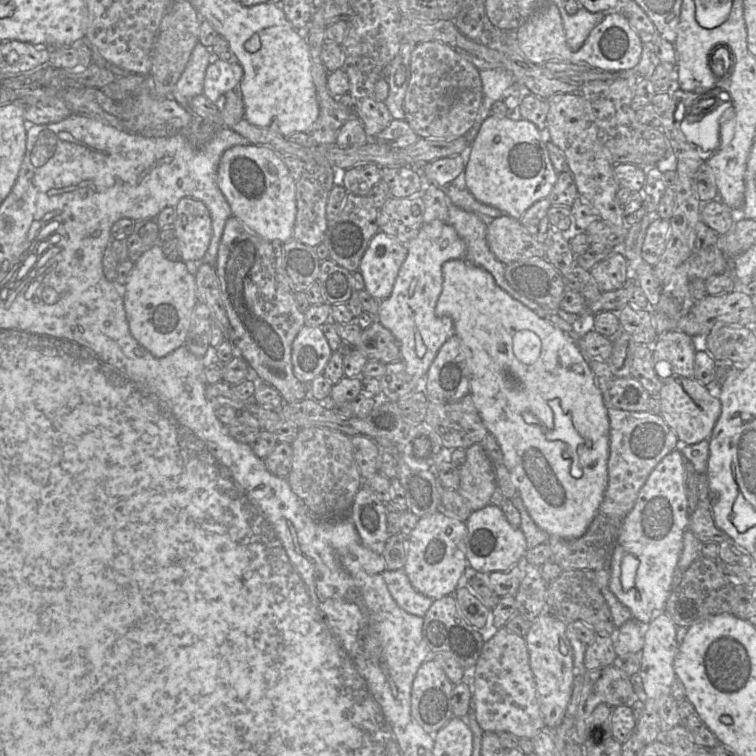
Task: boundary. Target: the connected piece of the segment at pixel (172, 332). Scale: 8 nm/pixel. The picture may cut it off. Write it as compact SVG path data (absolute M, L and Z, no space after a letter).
M161 244L154 245L147 251L145 251L139 259L134 263L133 269L128 277L128 281L126 282L124 287L118 287L122 291L122 301L124 305L124 314L126 316L126 320L128 323L128 327L132 337L136 340L136 342L143 347L148 353L153 355L154 357L164 357L177 348L184 345L185 339L187 337L188 330L191 326L191 318L193 309L197 303L197 293L196 293L196 281L194 275L192 275L187 267L186 263L182 260L172 261L169 260L162 251Z

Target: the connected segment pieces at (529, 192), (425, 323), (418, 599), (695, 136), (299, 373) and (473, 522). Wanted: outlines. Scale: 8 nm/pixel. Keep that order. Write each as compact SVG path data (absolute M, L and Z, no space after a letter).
M495 115L482 123L465 168L467 189L476 200L519 220L534 203L550 195L557 179L558 172L535 124Z
M434 220L423 224L417 236L407 244L407 250L408 255L400 267L391 295L380 302L376 322L391 331L399 342L401 360L405 363L407 373L413 379L423 379L441 346L455 334L453 320L446 316L439 317L435 313L443 288L442 266L449 260L466 259L467 247L451 224Z
M403 568L385 570L381 576L392 598L400 608L410 614L424 618L433 599L421 594L412 586Z
M732 101L717 102L717 106L705 116L687 114L681 122L681 130L687 140L704 151L717 150L720 145L720 119L733 106Z
M304 325L292 343L294 375L301 382L310 384L315 377L323 373L332 353L321 328Z
M488 504L473 511L466 520L465 538L468 565L478 573L490 574L494 571L506 571L512 566L523 563L527 551L525 536L520 528L513 527L506 519L500 507Z

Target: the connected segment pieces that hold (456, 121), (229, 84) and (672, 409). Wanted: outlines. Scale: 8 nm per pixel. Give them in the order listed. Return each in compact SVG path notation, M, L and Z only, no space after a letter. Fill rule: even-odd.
M429 41L417 44L411 54L411 77L404 99L405 120L422 138L452 140L464 137L475 123L483 101L480 71L449 45Z
M217 59L209 64L203 85L203 94L206 98L216 104L224 95L236 90L243 78L243 68L235 61Z
M679 376L665 381L657 398L660 400L660 415L675 432L680 445L693 445L710 439L722 409L714 387L705 386L694 377Z

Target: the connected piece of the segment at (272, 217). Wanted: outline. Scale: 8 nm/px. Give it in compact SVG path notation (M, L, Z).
M253 144L227 149L219 162L217 184L230 206L232 216L238 218L251 232L263 239L280 243L293 239L297 214L296 182L285 165L283 157L273 149Z

